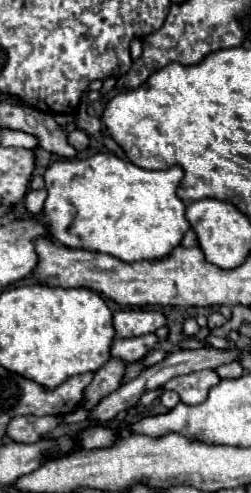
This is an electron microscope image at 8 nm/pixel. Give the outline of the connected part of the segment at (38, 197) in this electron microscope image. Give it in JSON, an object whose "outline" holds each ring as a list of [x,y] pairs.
{"outline":[[[42,188],[42,190],[30,190],[26,194],[26,210],[32,212],[32,214],[38,214],[42,212],[42,206],[44,206],[44,200],[46,200],[48,192]]]}

